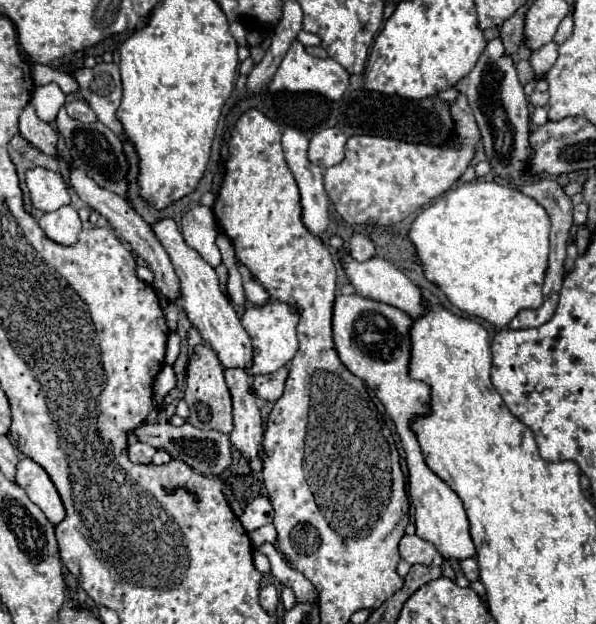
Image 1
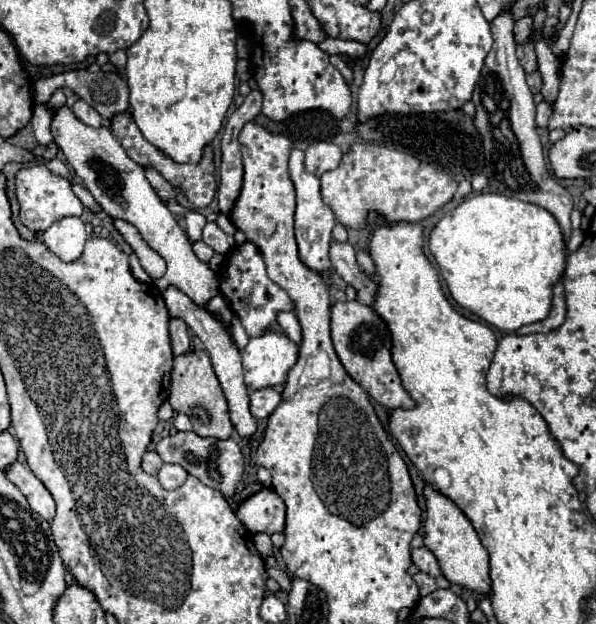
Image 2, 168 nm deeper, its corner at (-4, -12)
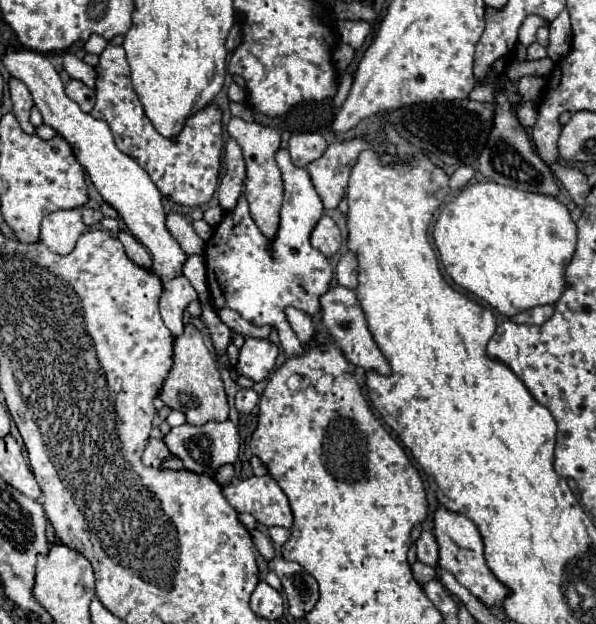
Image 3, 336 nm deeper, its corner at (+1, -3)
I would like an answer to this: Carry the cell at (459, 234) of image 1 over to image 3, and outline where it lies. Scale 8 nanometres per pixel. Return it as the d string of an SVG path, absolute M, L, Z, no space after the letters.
M482 181L482 183L468 185L458 197L454 197L448 205L444 205L444 209L440 211L440 215L438 215L436 223L434 223L432 237L434 237L434 243L438 247L440 262L444 265L446 273L452 277L452 281L456 285L460 285L462 289L474 293L476 297L484 299L498 313L512 317L516 313L528 311L528 309L538 307L538 305L554 305L560 299L560 295L564 291L564 269L566 269L566 261L572 259L574 247L576 247L576 225L570 219L570 211L556 197L548 197L548 195L540 195L540 193L528 193L528 191L518 191L514 187L504 187L504 185L498 185L494 181Z

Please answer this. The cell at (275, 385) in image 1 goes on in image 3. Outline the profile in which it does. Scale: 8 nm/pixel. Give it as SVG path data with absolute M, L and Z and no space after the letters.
M240 389L236 393L236 409L240 413L250 413L256 407L258 399L260 399L260 395L254 389Z

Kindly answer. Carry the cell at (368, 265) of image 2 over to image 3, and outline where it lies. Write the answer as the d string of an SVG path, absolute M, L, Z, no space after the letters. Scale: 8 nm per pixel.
M348 251L348 253L342 255L342 259L338 261L338 267L336 267L336 277L338 277L338 283L342 287L356 289L356 283L358 283L358 259L356 259L356 253Z

